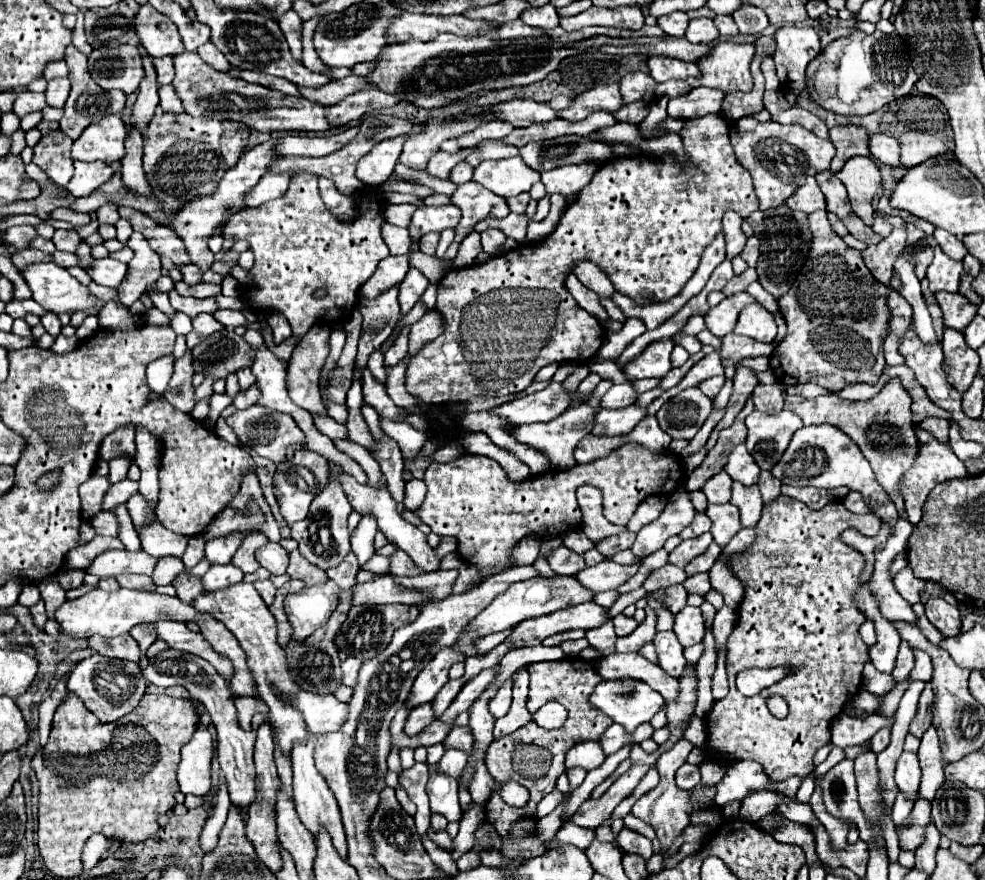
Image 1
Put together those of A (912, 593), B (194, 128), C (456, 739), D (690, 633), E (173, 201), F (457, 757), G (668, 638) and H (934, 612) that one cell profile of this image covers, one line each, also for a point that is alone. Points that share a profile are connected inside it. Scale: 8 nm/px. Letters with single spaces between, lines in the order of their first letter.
A
B E
C
D
F
G
H

